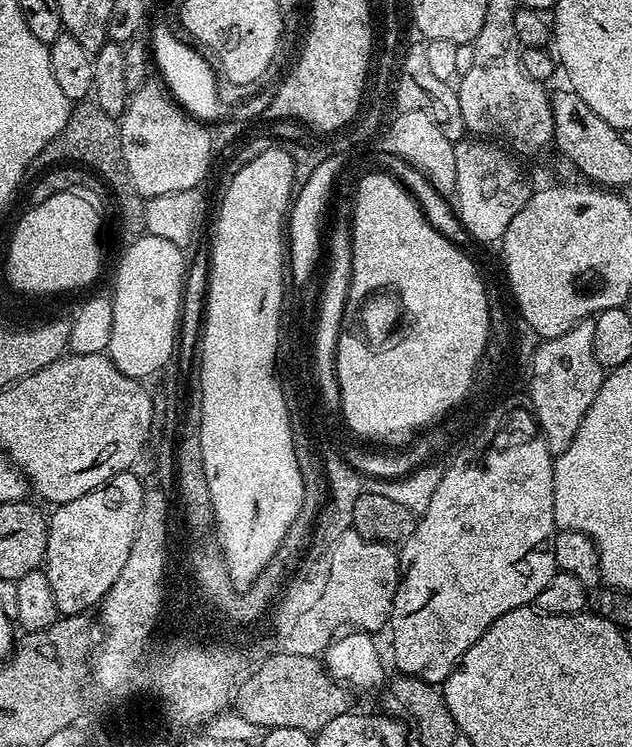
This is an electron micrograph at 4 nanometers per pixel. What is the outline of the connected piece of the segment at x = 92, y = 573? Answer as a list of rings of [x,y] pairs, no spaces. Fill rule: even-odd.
[[[132,470],[119,472],[108,483],[82,494],[82,498],[55,505],[56,513],[51,513],[48,521],[46,571],[61,616],[79,616],[92,610],[88,608],[95,609],[117,581],[118,574],[130,557],[130,548],[134,545],[135,534],[139,528],[146,489],[145,481],[140,481],[134,473]]]

